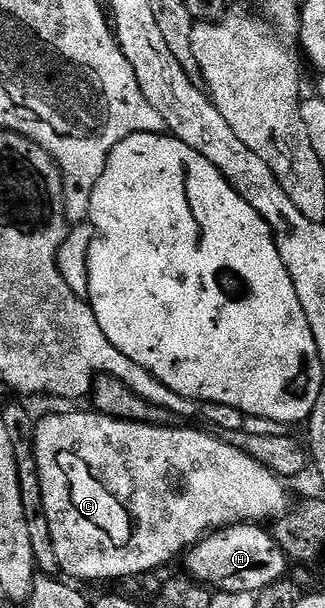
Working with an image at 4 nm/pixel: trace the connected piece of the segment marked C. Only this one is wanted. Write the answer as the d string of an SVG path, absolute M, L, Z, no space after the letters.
M89 410L86 411L74 411L71 415L50 415L42 424L37 424L36 430L33 432L33 449L35 461L38 462L38 475L40 485L42 486L43 493L43 512L46 515L51 527L51 537L55 545L55 557L53 562L58 565L59 569L63 571L63 576L69 577L71 580L74 579L126 579L129 575L142 575L145 571L154 571L157 567L162 567L165 563L170 563L174 558L181 556L183 553L194 547L201 539L206 535L209 535L211 531L219 531L221 527L231 527L233 523L257 523L259 525L265 524L265 519L269 521L277 520L279 515L285 515L288 508L291 506L292 498L286 492L287 484L283 480L279 479L278 476L272 474L272 472L264 465L260 465L260 461L256 461L248 453L244 453L240 449L236 449L231 443L226 442L225 438L219 437L217 434L211 433L209 430L197 431L196 428L190 427L194 425L182 425L186 427L178 427L179 425L171 425L169 427L160 427L156 423L133 423L127 419L113 419L107 415L99 415L97 413L91 413Z

